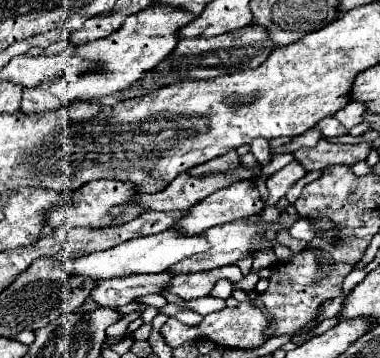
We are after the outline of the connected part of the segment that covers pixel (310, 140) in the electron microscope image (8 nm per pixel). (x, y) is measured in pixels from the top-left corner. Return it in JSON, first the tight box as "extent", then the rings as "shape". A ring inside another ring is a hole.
{"extent":[275,129,321,153],"shape":[[[309,129],[307,133],[291,139],[289,145],[281,145],[281,147],[277,147],[275,151],[277,151],[277,153],[293,153],[293,149],[299,149],[299,147],[313,147],[319,139],[321,139],[321,133],[319,133],[317,129]]]}

